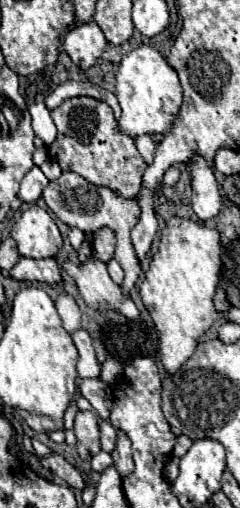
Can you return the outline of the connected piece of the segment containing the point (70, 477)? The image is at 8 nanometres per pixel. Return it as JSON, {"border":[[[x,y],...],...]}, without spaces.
{"border":[[[52,451],[50,455],[44,455],[44,457],[38,457],[42,467],[44,469],[50,469],[54,475],[58,475],[60,479],[64,479],[70,487],[74,489],[82,489],[84,487],[84,481],[82,481],[82,475],[56,451]]]}

